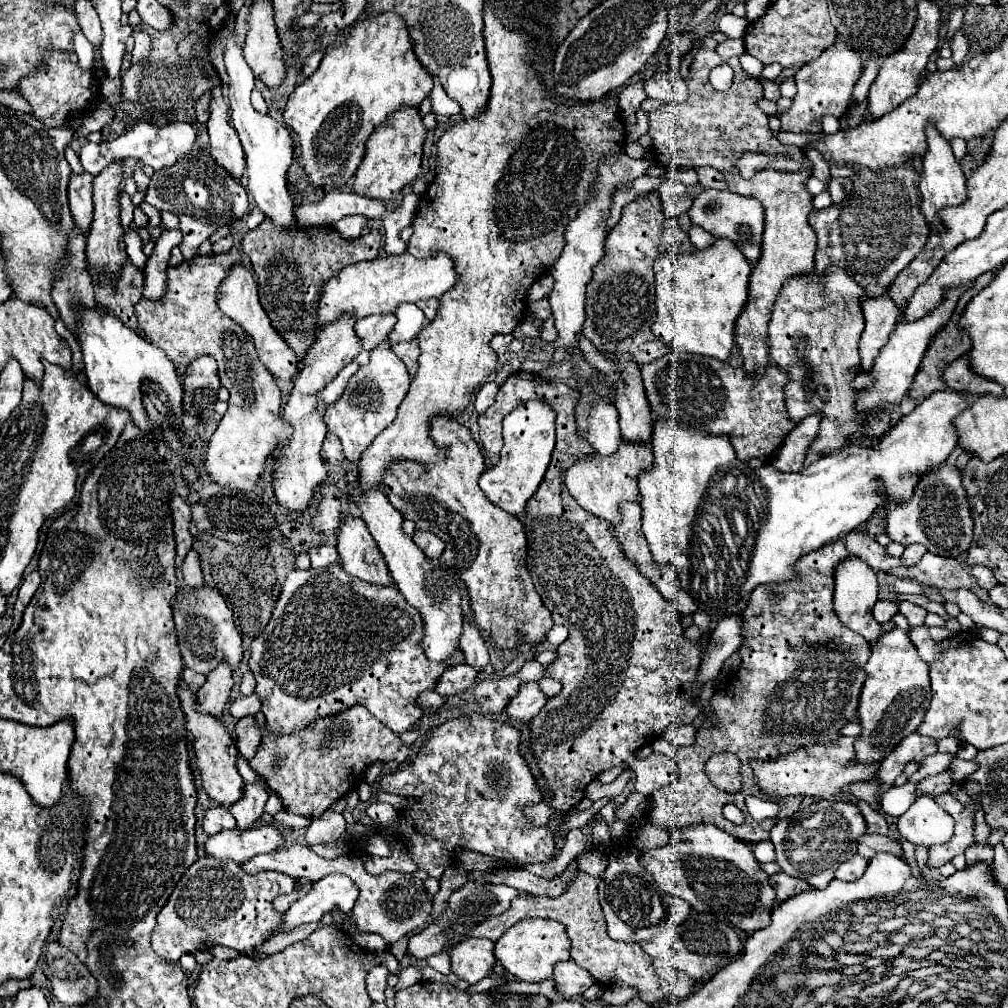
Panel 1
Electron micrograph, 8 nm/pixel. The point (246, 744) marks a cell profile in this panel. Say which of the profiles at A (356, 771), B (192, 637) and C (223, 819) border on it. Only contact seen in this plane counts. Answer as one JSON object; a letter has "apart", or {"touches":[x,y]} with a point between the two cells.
{"A":{"touches":[259,743]},"B":"apart","C":"apart"}

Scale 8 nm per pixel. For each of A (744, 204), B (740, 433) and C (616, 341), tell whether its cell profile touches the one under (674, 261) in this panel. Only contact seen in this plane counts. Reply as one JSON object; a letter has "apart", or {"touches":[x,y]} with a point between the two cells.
{"A":{"touches":[739,248]},"B":{"touches":[703,355]},"C":{"touches":[655,292]}}

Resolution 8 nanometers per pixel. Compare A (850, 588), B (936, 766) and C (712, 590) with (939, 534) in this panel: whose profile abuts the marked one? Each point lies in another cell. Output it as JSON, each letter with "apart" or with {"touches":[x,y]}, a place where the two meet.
{"A":"apart","B":"apart","C":{"touches":[917,483]}}

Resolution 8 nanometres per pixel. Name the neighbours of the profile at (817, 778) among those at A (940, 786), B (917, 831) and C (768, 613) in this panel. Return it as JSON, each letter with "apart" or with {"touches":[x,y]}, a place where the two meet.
{"A":"apart","B":"apart","C":{"touches":[782,755]}}

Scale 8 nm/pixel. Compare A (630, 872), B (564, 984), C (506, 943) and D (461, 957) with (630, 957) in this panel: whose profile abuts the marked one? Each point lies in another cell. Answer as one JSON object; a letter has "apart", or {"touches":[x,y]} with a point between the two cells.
{"A":{"touches":[605,919]},"B":{"touches":[584,969]},"C":{"touches":[543,918]},"D":{"touches":[482,937]}}

